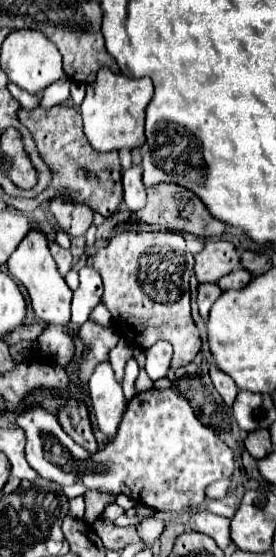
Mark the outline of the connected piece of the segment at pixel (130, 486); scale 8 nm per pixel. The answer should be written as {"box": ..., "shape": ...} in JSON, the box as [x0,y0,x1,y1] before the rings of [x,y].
{"box":[17,389,235,513],"shape":[[[149,389],[143,393],[137,393],[127,403],[123,421],[119,425],[119,437],[113,437],[103,449],[103,457],[99,455],[87,455],[85,449],[81,449],[59,425],[57,417],[47,413],[41,407],[27,409],[17,417],[17,425],[27,435],[27,461],[29,465],[39,473],[39,477],[65,485],[83,483],[91,491],[103,491],[109,495],[127,495],[129,499],[135,499],[137,503],[143,503],[155,511],[165,513],[179,513],[187,507],[199,507],[205,501],[205,487],[219,481],[229,479],[235,467],[233,451],[209,429],[205,427],[197,415],[193,413],[189,401],[175,391],[175,389]]]}

